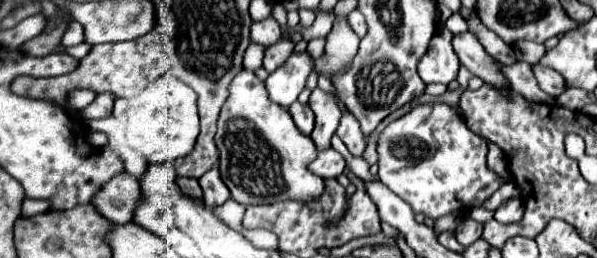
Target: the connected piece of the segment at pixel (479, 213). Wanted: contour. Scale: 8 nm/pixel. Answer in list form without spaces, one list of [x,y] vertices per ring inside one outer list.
[[[480,206],[480,207],[472,208],[468,212],[467,217],[485,224],[487,221],[493,218],[493,215],[494,215],[494,211],[488,211]]]

